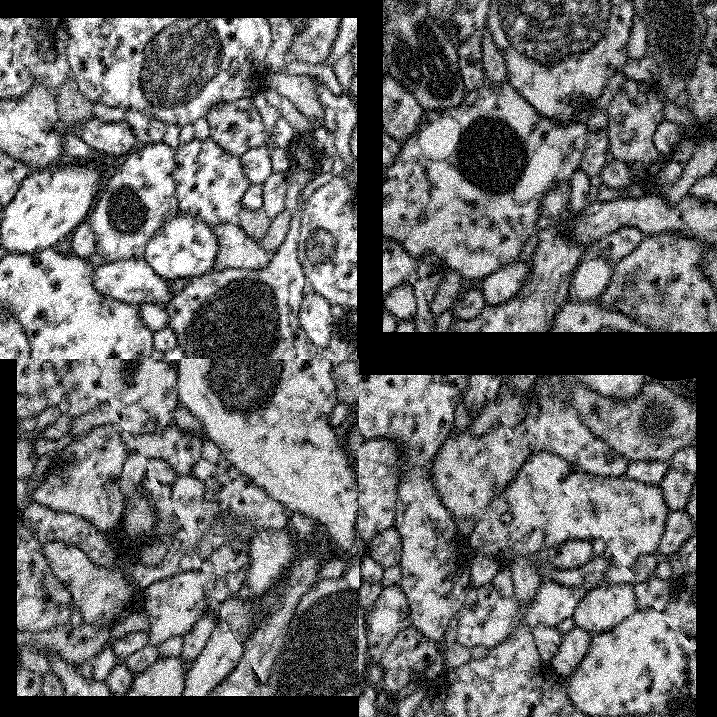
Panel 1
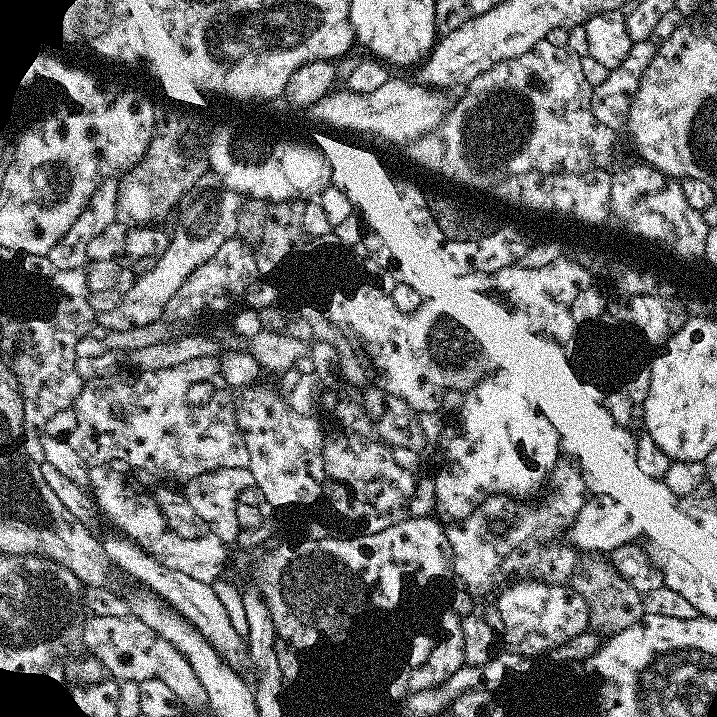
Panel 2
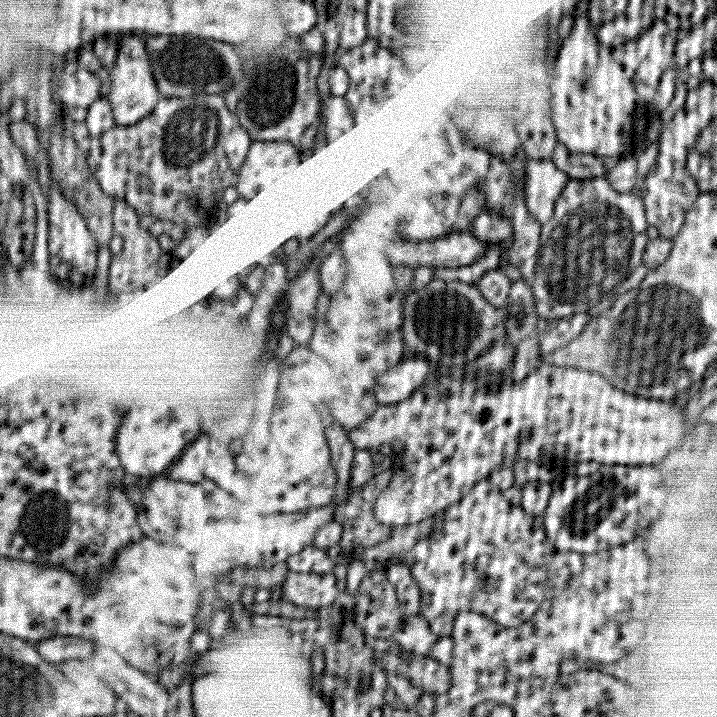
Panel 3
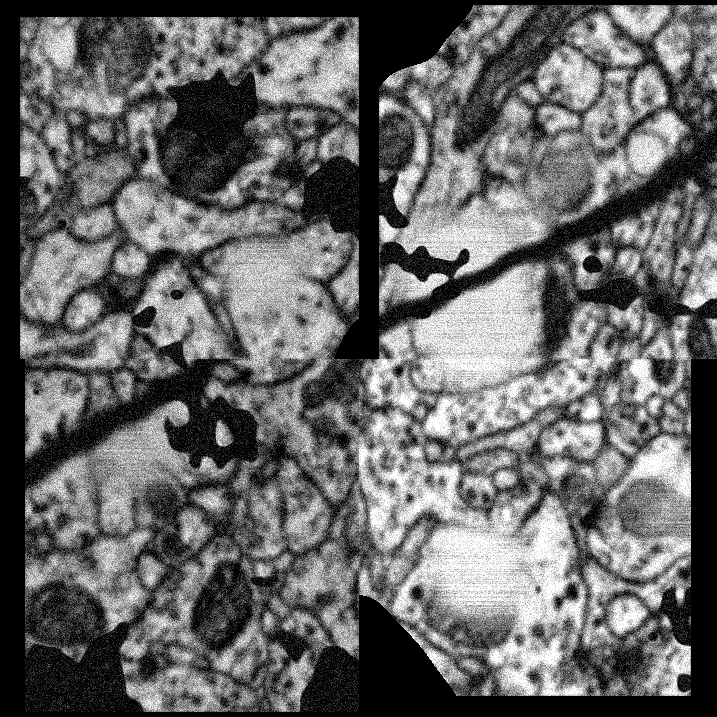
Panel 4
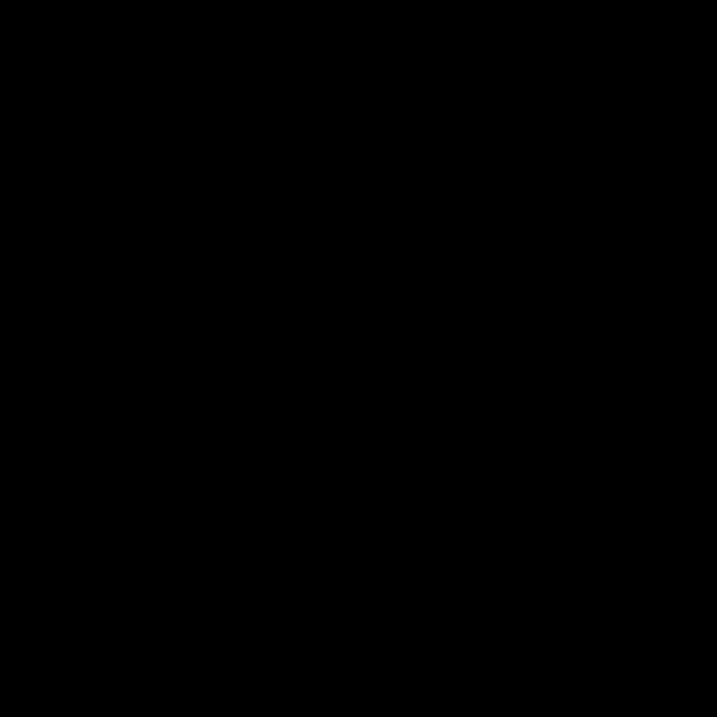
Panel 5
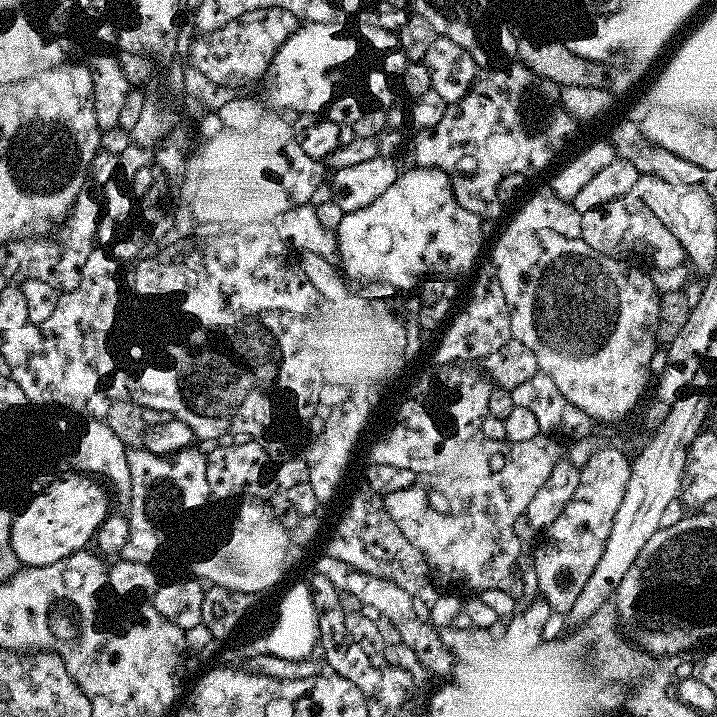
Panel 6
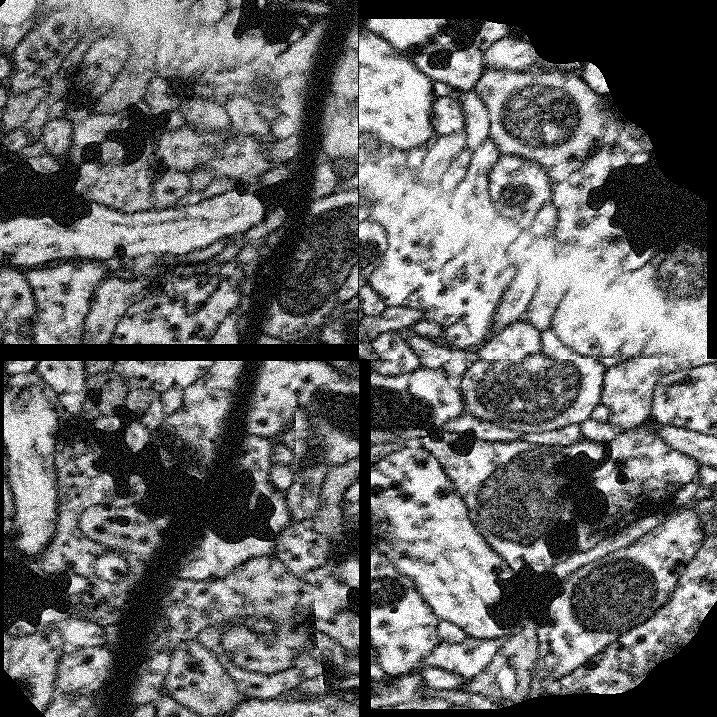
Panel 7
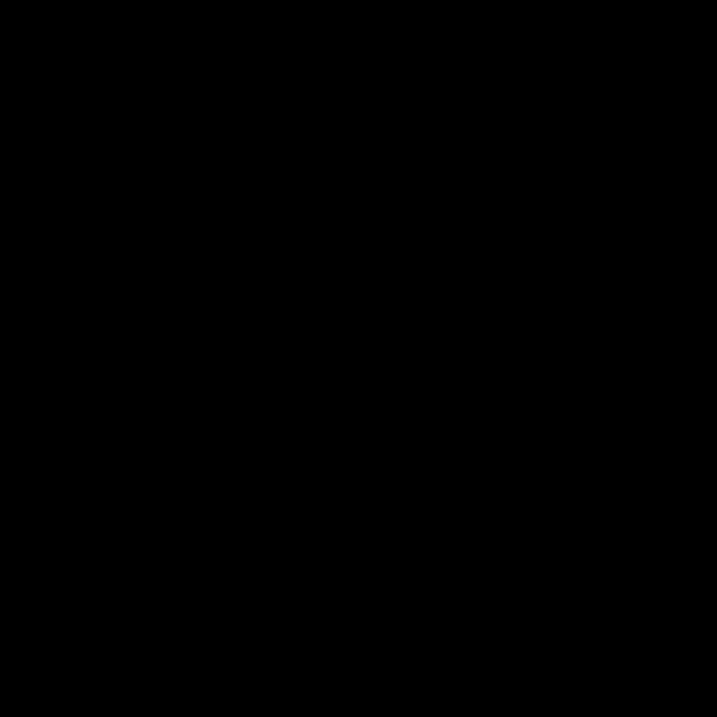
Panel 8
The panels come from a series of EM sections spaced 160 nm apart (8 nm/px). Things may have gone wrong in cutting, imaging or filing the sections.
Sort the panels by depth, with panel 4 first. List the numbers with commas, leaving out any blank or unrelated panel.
4, 2, 6, 1, 7, 3

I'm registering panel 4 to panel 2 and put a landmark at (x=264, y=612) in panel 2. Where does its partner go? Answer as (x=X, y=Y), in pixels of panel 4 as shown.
(x=493, y=186)

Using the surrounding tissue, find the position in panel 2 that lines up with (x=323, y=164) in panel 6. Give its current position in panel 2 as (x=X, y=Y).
(x=628, y=310)

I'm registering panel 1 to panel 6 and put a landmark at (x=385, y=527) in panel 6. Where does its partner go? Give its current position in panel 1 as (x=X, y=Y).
(x=40, y=570)

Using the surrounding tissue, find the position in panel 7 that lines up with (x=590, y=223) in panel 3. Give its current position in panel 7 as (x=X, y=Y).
(x=549, y=364)

